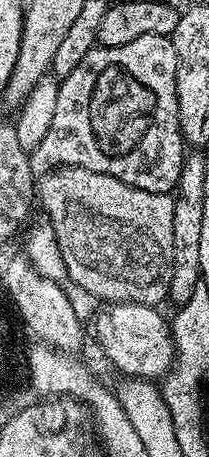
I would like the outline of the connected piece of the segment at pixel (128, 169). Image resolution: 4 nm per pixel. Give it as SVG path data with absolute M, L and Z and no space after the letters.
M138 36L130 44L97 45L95 50L86 52L82 64L59 83L50 130L28 155L33 175L43 176L62 166L77 166L114 176L134 188L142 188L142 192L150 188L150 192L166 194L166 186L175 191L186 153L178 120L177 76L178 56L169 36Z

